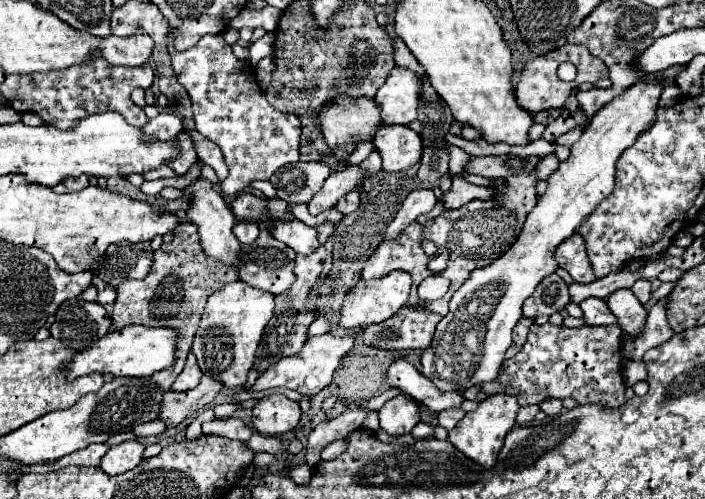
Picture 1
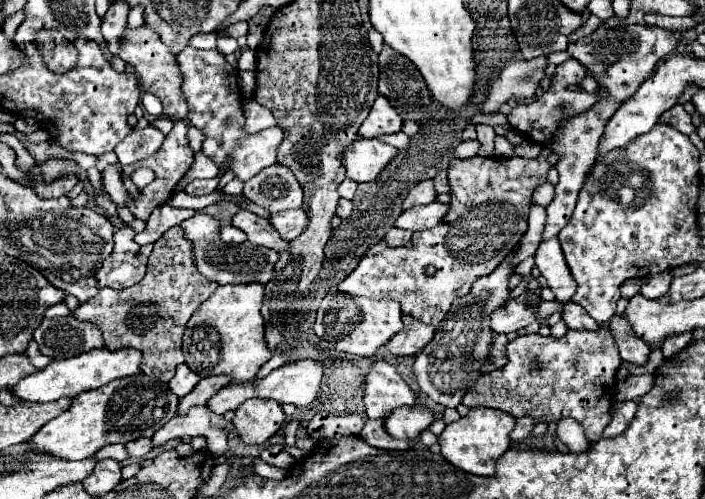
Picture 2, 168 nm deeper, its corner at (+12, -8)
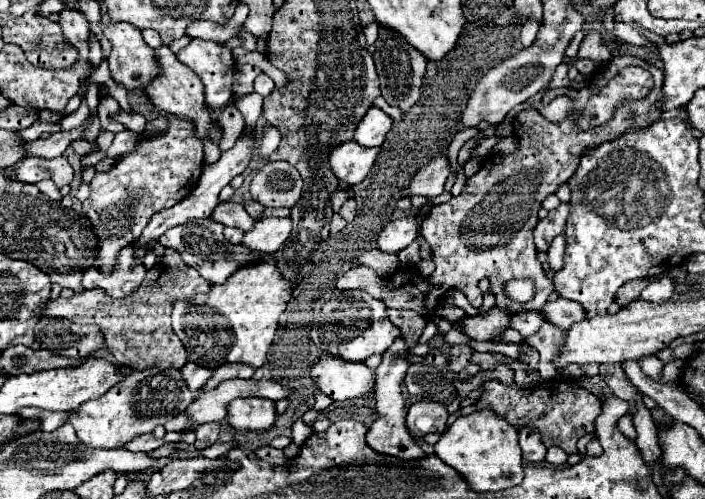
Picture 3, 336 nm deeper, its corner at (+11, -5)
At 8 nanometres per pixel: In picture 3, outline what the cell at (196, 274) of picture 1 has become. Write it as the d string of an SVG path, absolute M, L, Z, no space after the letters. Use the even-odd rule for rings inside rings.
M167 248L167 256L163 264L151 268L143 280L143 284L127 298L115 300L109 298L103 290L85 290L81 294L73 294L71 298L49 300L35 314L51 316L51 318L67 318L75 324L95 324L101 328L107 348L115 356L121 366L129 366L131 370L145 368L183 368L187 362L187 352L171 330L171 308L175 300L191 298L193 294L207 292L211 284L197 274L197 270L185 266L177 250Z

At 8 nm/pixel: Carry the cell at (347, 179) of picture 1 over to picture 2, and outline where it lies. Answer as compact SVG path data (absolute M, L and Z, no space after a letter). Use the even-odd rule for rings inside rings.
M300 207L300 209L292 209L292 211L284 211L284 213L274 213L270 217L270 223L280 231L280 235L284 239L292 241L300 233L304 233L304 225L308 225L308 215Z

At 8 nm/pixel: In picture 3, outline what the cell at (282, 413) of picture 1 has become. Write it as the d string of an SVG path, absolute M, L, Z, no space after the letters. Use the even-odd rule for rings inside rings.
M235 398L227 406L227 422L235 430L269 430L275 418L275 402L267 398Z

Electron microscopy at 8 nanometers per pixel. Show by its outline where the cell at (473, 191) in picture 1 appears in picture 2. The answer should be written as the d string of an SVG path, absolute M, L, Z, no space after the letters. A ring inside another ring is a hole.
M432 201L424 207L412 207L408 211L404 211L398 219L396 219L396 227L402 227L402 229L410 229L410 231L422 231L422 229L432 229L436 227L444 215L448 213L448 207L446 203L440 203L440 201Z

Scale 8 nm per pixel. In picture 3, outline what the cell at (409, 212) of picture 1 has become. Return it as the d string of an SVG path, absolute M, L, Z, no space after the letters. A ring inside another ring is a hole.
M443 152L435 158L431 158L431 162L415 176L409 190L411 190L411 194L419 194L419 196L425 196L431 200L443 192L447 176L449 176L449 158Z

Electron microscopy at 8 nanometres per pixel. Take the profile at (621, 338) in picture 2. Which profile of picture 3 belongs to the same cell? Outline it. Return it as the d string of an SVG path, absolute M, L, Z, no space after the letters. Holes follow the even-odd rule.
M645 356L639 360L641 362L641 368L645 370L645 374L649 378L653 378L655 382L663 382L661 380L661 370L663 370L663 362L657 358L657 356Z

